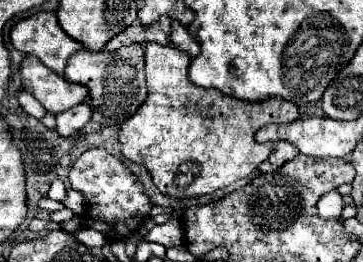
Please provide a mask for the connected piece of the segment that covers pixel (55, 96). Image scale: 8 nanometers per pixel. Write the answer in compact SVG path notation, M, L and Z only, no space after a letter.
M25 56L21 64L23 88L33 94L51 114L65 112L75 104L81 104L87 96L83 84L67 82L63 76L51 72L35 56Z

